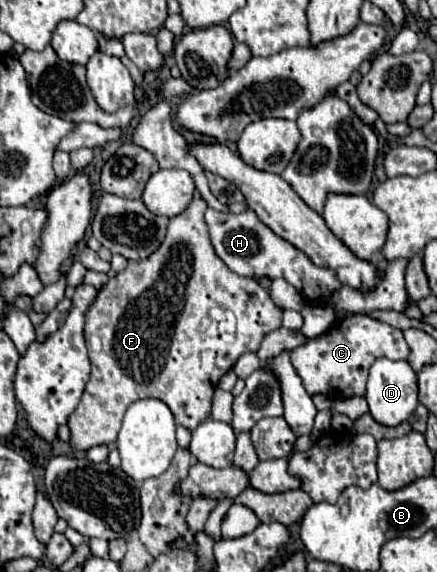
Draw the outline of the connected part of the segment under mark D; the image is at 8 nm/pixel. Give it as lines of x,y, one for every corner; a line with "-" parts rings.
377,359
369,369
367,379
367,403
369,413
377,423
383,423
387,427
397,427
399,423
407,421
409,415
417,407
417,375
411,371
411,365
407,361
391,361
391,359

